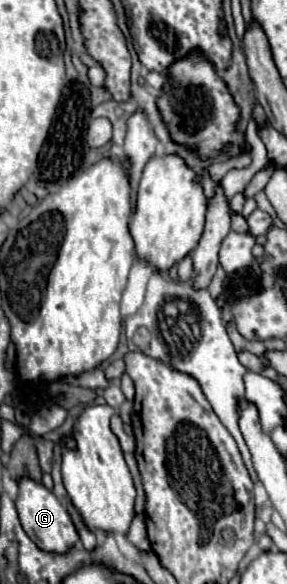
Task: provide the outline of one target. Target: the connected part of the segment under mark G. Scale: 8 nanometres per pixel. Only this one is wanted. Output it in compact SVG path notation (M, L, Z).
M22 477L18 481L18 497L16 497L16 509L18 509L18 517L22 521L24 531L30 535L30 539L46 551L54 551L54 553L62 553L66 551L70 545L78 543L78 531L66 511L66 507L56 499L56 495L52 491L48 491L42 483L30 479L30 477Z

